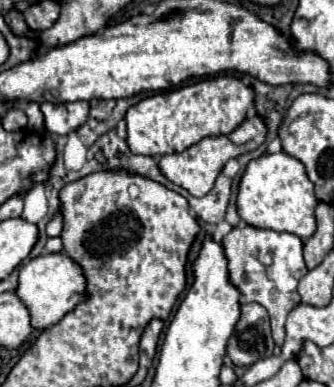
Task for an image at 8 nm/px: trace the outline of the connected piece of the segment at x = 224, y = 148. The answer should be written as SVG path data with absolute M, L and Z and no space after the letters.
M252 116L250 120L240 124L232 134L224 138L204 138L198 144L184 150L182 154L160 156L156 166L172 184L188 190L192 196L204 196L214 186L214 180L218 178L220 166L224 166L224 162L228 162L230 158L238 158L250 150L256 150L264 142L264 138L266 138L264 120L260 116Z

